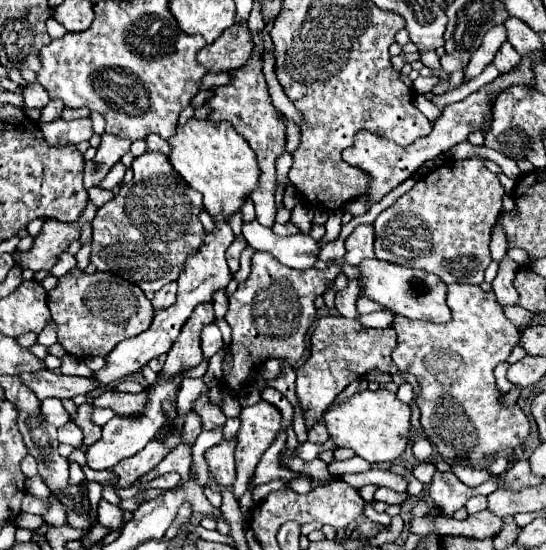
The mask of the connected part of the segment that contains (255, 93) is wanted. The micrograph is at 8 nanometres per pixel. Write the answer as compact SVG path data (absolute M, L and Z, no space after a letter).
M250 57L250 61L234 73L234 79L226 87L216 87L214 97L208 101L214 113L208 115L212 121L228 121L232 127L248 141L252 151L256 153L258 167L260 167L260 185L256 193L252 193L252 201L256 205L256 221L264 227L274 227L276 217L276 169L274 161L280 153L284 153L284 121L278 117L276 107L268 95L268 87L262 75L262 57Z

